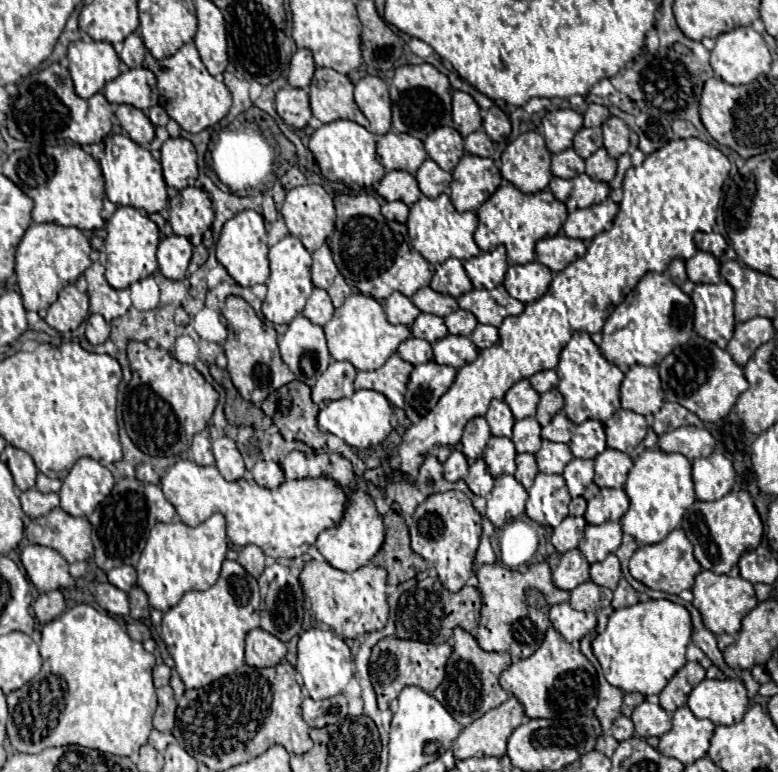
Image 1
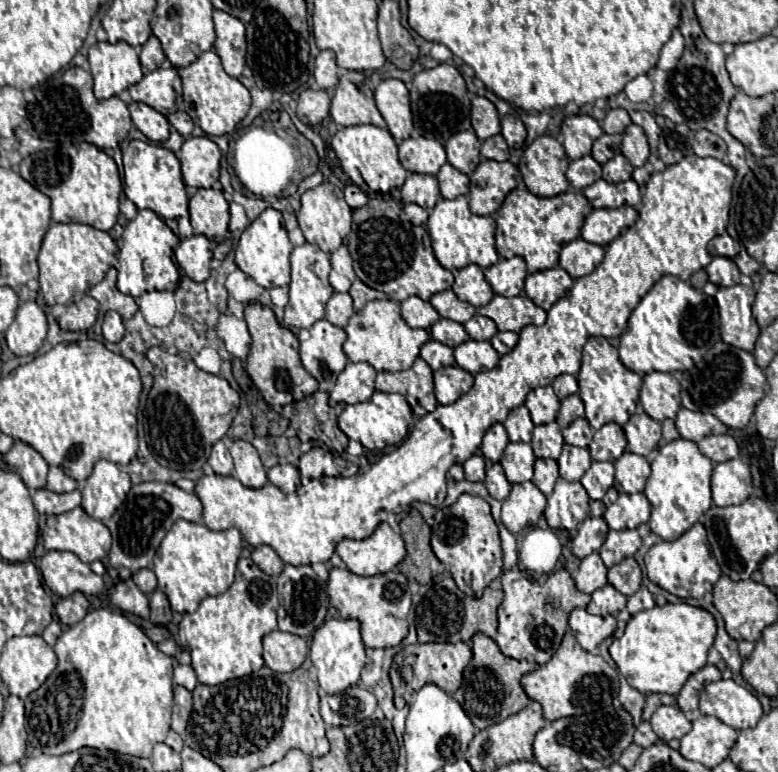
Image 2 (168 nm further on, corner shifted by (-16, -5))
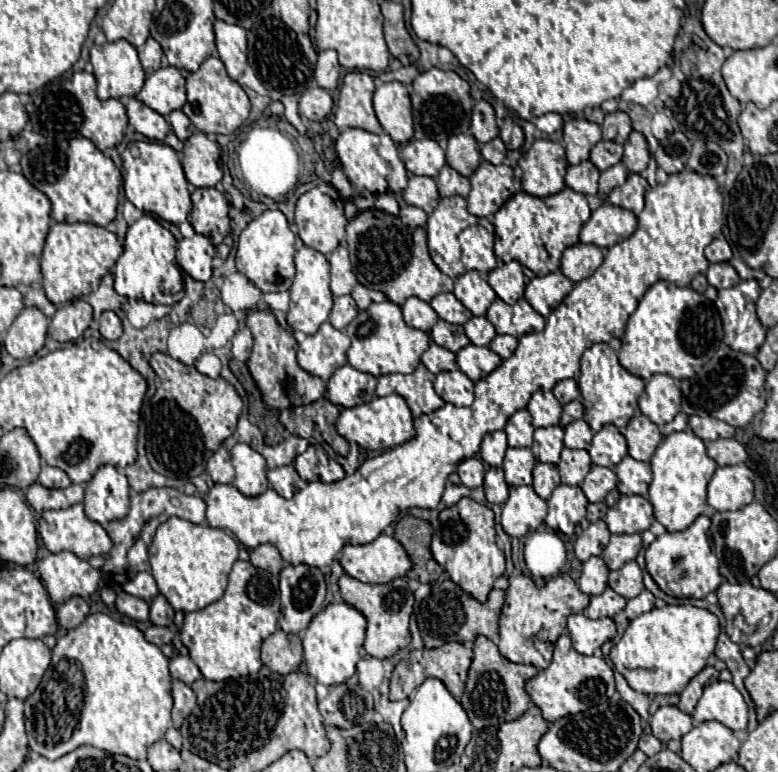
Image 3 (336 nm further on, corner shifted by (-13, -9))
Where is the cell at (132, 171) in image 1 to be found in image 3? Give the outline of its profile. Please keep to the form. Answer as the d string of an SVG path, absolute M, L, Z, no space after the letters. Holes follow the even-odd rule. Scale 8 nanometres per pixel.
M131 141L127 149L121 153L123 159L123 189L127 199L141 211L157 215L169 223L183 223L191 211L191 199L187 189L187 179L183 175L181 161L177 153L165 143L149 143L149 141Z

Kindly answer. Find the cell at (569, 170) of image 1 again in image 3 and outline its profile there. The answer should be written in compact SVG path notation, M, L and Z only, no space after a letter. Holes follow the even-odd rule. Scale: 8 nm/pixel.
M583 161L575 167L567 167L565 183L577 193L583 195L597 195L597 181L599 181L599 169L591 161Z

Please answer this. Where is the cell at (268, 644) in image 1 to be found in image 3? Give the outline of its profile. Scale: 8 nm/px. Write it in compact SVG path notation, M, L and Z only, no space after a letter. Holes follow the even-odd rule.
M277 629L271 637L267 637L261 645L261 661L271 671L279 675L289 675L297 671L303 659L303 645L297 635L289 635Z

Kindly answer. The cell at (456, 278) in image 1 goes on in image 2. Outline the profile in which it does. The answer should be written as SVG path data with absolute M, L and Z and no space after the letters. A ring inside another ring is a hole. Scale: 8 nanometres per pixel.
M466 265L460 271L456 271L456 281L452 289L458 295L458 299L472 303L476 309L486 305L494 297L494 291L484 279L484 273L478 265Z

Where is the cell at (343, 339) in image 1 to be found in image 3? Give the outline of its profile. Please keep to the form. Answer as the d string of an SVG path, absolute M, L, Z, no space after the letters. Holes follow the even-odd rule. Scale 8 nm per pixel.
M391 301L371 303L369 309L359 311L359 315L345 327L345 333L351 339L347 363L375 377L389 373L413 373L421 361L421 353L429 347L429 335L409 327L401 317L399 305Z

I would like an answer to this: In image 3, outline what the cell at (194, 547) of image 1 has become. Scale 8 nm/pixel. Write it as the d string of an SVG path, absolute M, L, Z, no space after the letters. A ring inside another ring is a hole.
M169 517L149 545L149 561L159 593L175 611L199 611L217 601L227 589L227 577L237 561L237 541L223 529L195 525L179 517Z

